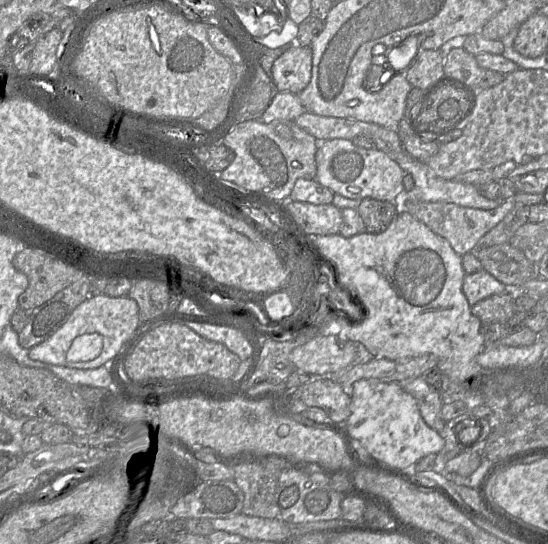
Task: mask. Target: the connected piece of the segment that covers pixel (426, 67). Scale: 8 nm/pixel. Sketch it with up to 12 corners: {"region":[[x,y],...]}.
{"region":[[416,48],[405,70],[413,87],[429,88],[448,76],[440,49]]}

